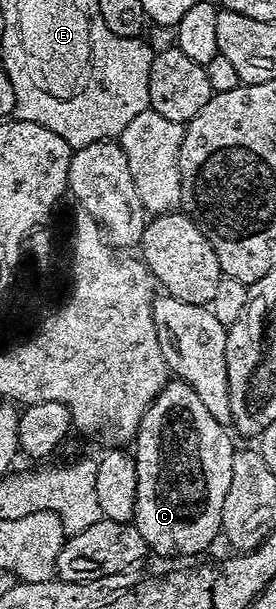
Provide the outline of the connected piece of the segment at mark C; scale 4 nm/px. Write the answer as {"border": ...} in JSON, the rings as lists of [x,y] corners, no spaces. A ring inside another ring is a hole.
{"border":[[[167,380],[165,389],[144,415],[138,436],[132,442],[138,476],[132,523],[140,535],[144,535],[151,554],[190,557],[219,540],[224,499],[232,483],[232,459],[236,452],[233,439],[227,426],[212,419],[212,411],[204,407],[204,399],[200,399],[188,383]]]}

